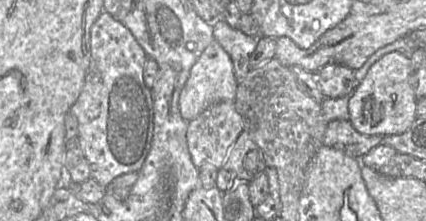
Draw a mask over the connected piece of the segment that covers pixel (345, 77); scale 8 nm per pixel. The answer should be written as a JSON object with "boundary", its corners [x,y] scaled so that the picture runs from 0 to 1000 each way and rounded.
{"boundary":[[[775,285],[739,330],[749,398],[765,443],[824,434],[838,394],[833,317]]]}

